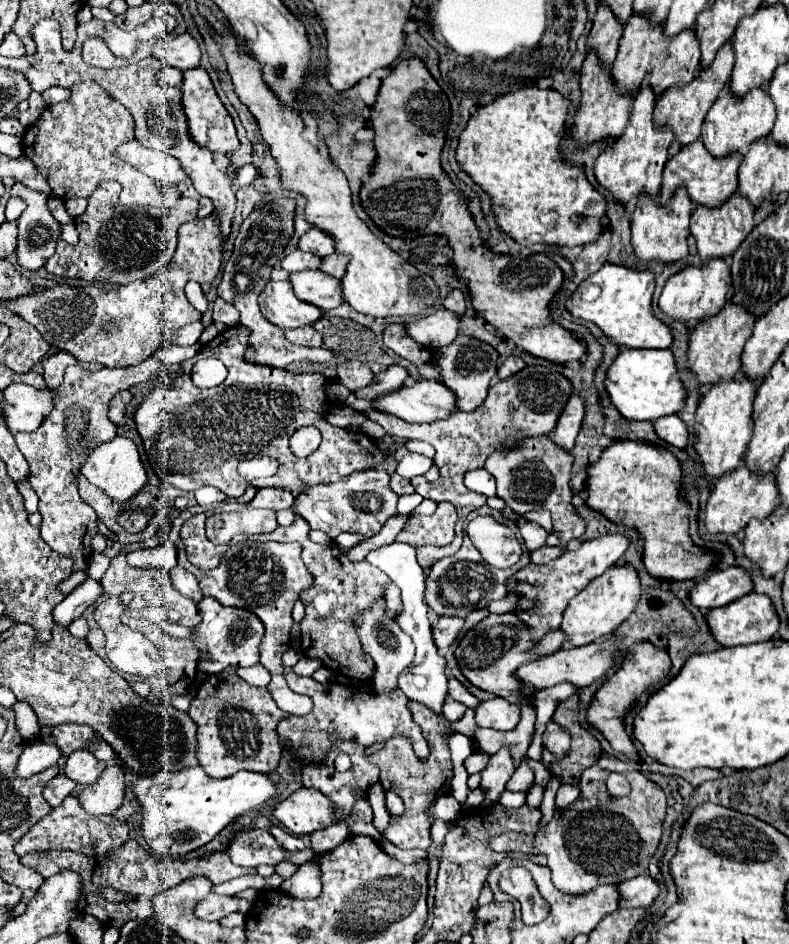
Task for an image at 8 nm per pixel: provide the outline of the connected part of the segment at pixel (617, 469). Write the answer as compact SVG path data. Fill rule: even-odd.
M617 440L607 446L595 464L587 466L585 504L613 524L635 528L643 538L645 570L659 580L693 580L715 564L711 552L697 548L687 534L689 504L679 494L681 464L677 458L645 442Z

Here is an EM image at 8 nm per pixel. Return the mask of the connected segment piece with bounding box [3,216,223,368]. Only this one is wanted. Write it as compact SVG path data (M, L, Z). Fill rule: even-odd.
M209 216L187 222L179 228L175 258L149 280L131 282L109 292L95 286L71 288L57 284L15 300L3 300L3 306L35 326L49 346L73 354L79 362L97 362L109 368L135 366L163 344L167 332L201 320L201 312L191 306L183 288L189 280L211 284L219 274L221 258L223 244L219 240L217 224L213 224L213 216Z

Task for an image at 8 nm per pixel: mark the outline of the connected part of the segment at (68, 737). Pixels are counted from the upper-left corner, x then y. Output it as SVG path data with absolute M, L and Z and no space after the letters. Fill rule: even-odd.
M59 724L59 726L51 728L51 738L63 750L65 756L83 748L85 742L93 736L95 736L93 728L89 728L85 724Z

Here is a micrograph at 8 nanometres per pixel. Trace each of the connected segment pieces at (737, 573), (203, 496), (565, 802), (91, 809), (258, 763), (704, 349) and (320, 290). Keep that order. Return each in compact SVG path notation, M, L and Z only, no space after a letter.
M727 568L709 574L709 578L697 582L689 590L689 600L699 610L711 610L717 606L725 606L753 590L753 582L749 574L741 568Z
M199 488L199 490L195 490L195 500L203 506L211 506L211 504L223 502L225 494L217 488Z
M563 784L557 792L557 808L567 808L571 802L575 802L579 798L579 788L577 786L569 786L569 784Z
M105 768L97 782L79 790L79 804L93 816L113 814L123 802L125 774L121 768Z
M235 668L209 676L199 686L187 714L197 724L197 760L211 778L227 778L239 770L271 774L279 766L283 750L275 726L287 712L277 708L267 688L247 684L235 674Z
M727 302L727 306L717 316L707 318L705 322L701 322L697 328L691 330L685 368L695 374L699 386L705 386L705 384L715 386L721 380L731 380L739 372L741 368L739 356L753 332L753 324L755 322L749 320L749 316L741 312L741 308L733 308L733 304Z
M303 270L287 276L293 286L293 292L299 300L313 304L321 310L331 310L343 302L341 284L325 276L321 270Z

